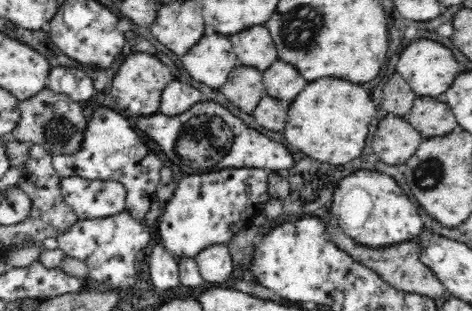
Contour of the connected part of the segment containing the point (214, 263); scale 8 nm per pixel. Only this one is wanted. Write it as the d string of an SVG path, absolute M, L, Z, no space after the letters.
M223 244L204 247L194 259L200 275L209 283L226 281L234 269L228 246Z

